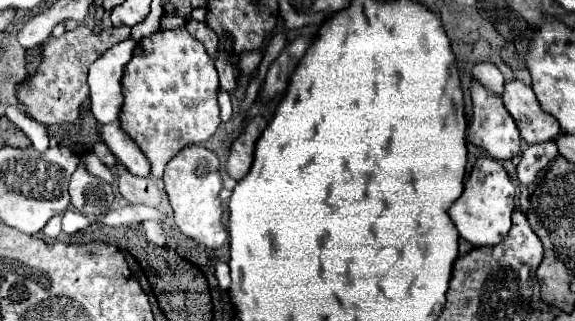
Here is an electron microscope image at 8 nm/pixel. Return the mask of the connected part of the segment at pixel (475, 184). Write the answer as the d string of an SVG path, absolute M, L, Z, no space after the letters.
M481 155L469 173L463 195L451 205L449 215L459 235L467 239L473 247L481 247L481 245L497 245L507 237L513 209L515 209L515 185L509 181L505 167L501 165L501 161Z

